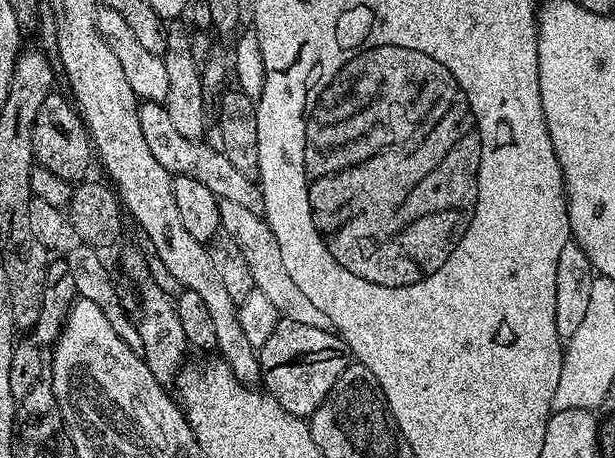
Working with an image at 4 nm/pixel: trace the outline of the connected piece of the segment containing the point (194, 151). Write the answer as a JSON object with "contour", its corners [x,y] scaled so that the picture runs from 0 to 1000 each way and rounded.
{"contour":[[[233,221],[224,234],[226,264],[231,293],[236,295],[237,314],[244,332],[265,367],[280,382],[317,389],[328,404],[340,408],[353,434],[367,434],[385,441],[400,456],[428,469],[429,434],[424,428],[421,404],[408,389],[392,380],[382,369],[372,345],[363,336],[359,325],[341,321],[333,308],[312,306],[298,297],[281,273],[273,238],[259,221]]]}

